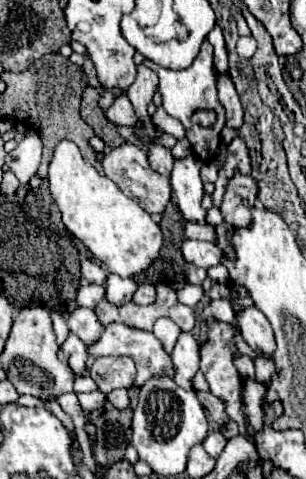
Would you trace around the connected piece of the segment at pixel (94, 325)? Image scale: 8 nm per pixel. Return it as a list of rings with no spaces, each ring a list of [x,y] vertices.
[[[78,308],[70,318],[68,318],[68,328],[84,342],[84,344],[94,344],[100,338],[100,332],[104,332],[104,326],[96,318],[94,310],[90,308]]]

